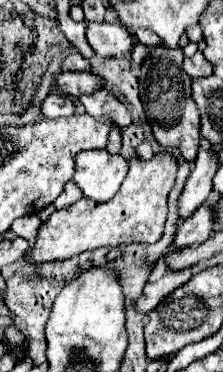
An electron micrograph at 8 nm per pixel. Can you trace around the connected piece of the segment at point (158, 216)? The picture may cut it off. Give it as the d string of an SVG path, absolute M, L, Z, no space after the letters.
M168 153L154 155L150 161L132 159L128 175L114 199L100 205L94 205L88 199L80 199L70 207L54 211L40 227L34 247L28 251L28 259L32 259L34 265L42 265L52 261L66 261L78 253L104 245L116 247L122 243L156 243L164 233L168 193L174 185L174 179L176 159Z

